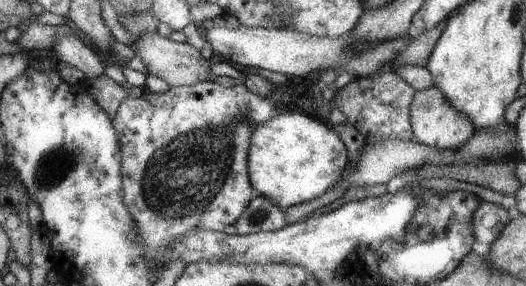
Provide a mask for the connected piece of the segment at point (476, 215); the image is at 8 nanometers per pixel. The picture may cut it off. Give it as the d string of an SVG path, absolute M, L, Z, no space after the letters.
M482 199L473 213L473 236L476 241L491 244L500 237L501 231L510 220L507 209Z

